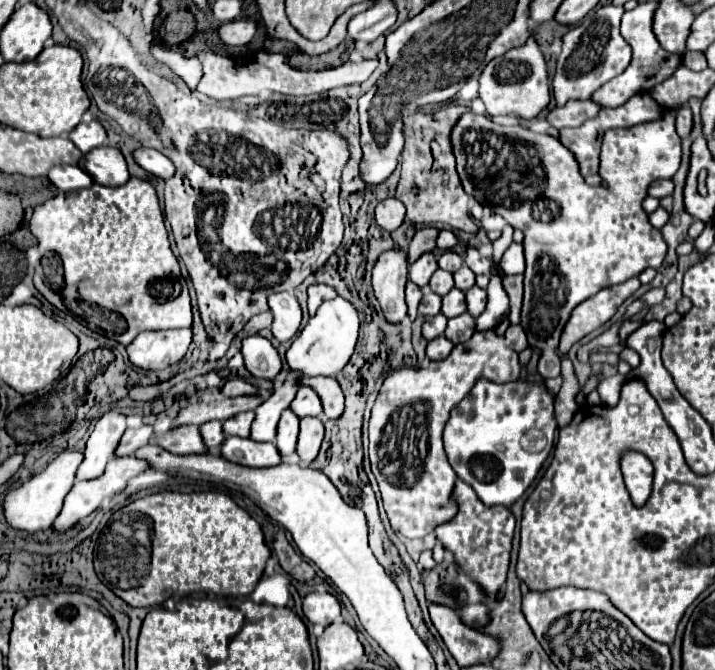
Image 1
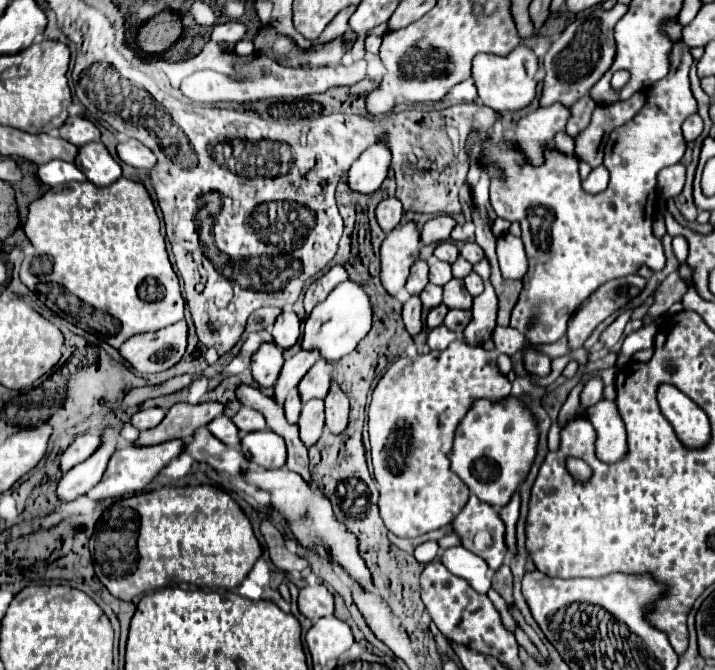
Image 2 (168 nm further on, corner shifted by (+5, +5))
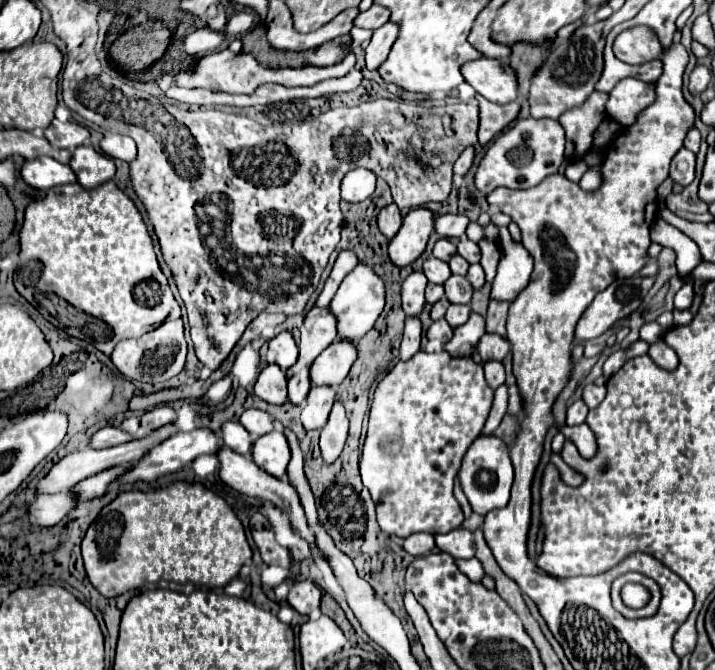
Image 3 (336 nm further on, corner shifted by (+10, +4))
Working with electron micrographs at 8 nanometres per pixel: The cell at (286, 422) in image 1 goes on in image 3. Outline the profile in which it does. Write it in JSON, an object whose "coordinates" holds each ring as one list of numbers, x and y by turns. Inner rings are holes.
{"coordinates":[[306,367,300,373,292,375,290,381,288,381,288,397,290,397,290,403,300,405,306,399,308,391,310,391,310,385,312,385,312,381,310,381,310,367]]}

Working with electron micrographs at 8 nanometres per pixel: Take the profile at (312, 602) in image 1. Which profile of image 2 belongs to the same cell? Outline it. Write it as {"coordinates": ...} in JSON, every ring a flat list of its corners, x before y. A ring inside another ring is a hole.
{"coordinates":[[323,584,305,586,299,592,299,612,309,620,333,616,333,594]]}

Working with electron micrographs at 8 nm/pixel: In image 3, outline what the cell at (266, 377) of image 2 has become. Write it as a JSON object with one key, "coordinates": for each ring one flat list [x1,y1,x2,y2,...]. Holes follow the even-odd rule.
{"coordinates":[[266,365,262,371,260,371,260,377,256,381,256,395,260,399,264,399,266,403,272,403,272,405,284,405,288,401,288,391,286,391,286,373,278,367,278,365]]}

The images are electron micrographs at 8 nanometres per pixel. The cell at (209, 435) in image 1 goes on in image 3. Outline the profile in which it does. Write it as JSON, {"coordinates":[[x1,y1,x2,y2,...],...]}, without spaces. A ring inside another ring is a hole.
{"coordinates":[[228,421,222,425,222,441,226,447,230,447,232,451,240,453,240,455,250,455,252,453,252,437,250,433,240,425,240,423,234,423,234,421]]}

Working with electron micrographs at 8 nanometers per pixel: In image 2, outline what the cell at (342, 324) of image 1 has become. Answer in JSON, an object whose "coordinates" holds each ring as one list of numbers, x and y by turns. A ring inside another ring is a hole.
{"coordinates":[[341,282,321,304,313,308,305,320,305,334,301,338,303,350,317,350,323,360,339,362,355,350,359,340,371,330,371,304,365,290,353,282]]}

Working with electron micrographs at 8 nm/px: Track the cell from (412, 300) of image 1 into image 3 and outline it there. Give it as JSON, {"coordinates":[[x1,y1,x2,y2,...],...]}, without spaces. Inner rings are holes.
{"coordinates":[[406,317,404,337,400,345,400,359,408,361,420,351,420,319,418,317]]}

